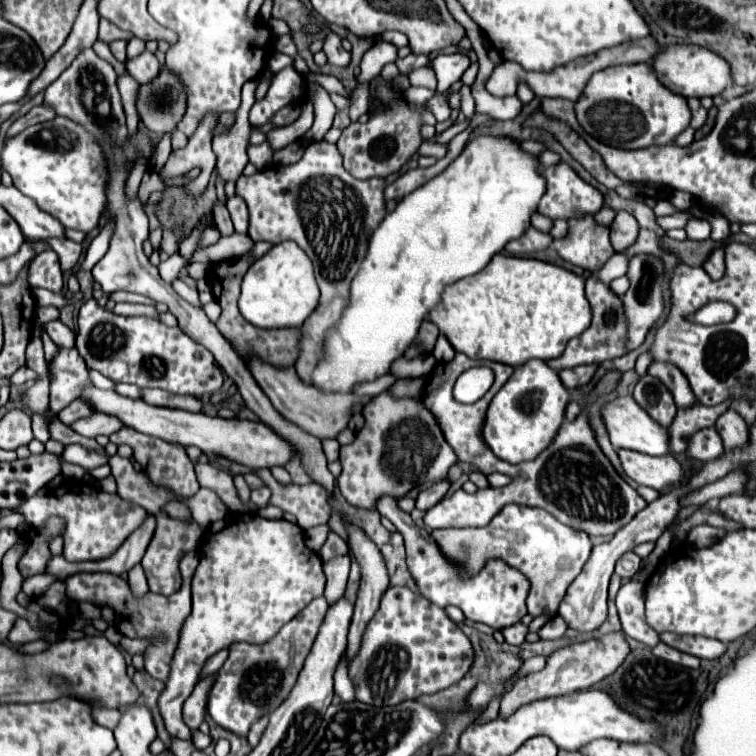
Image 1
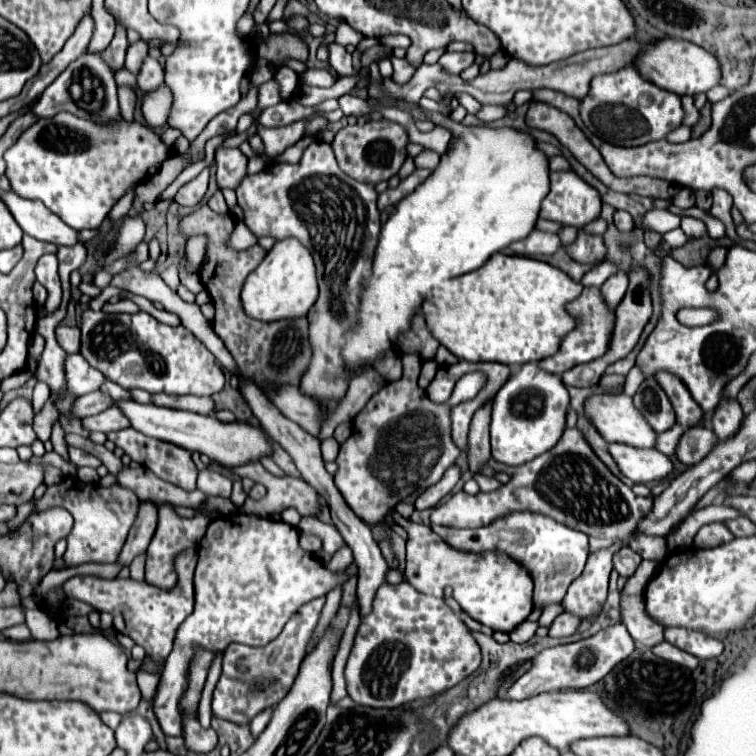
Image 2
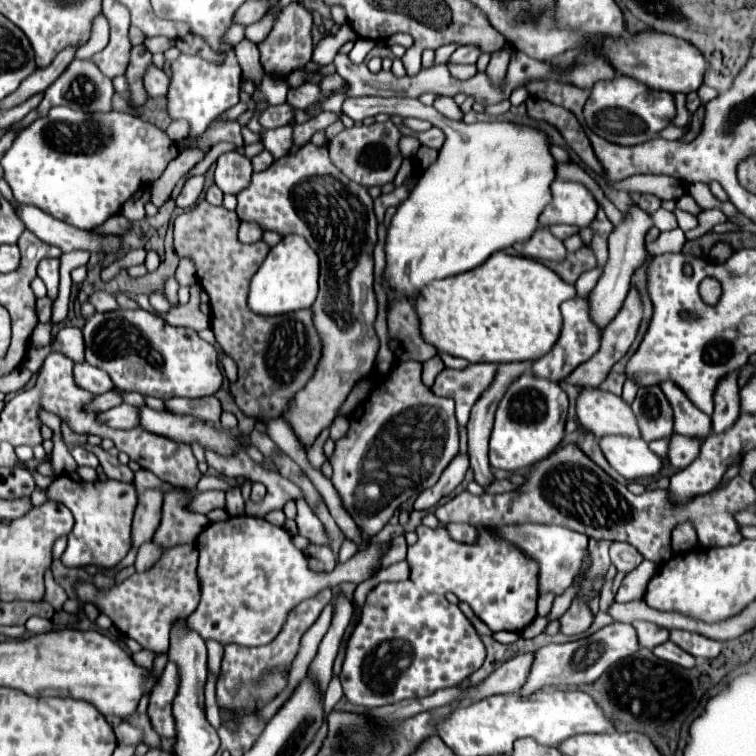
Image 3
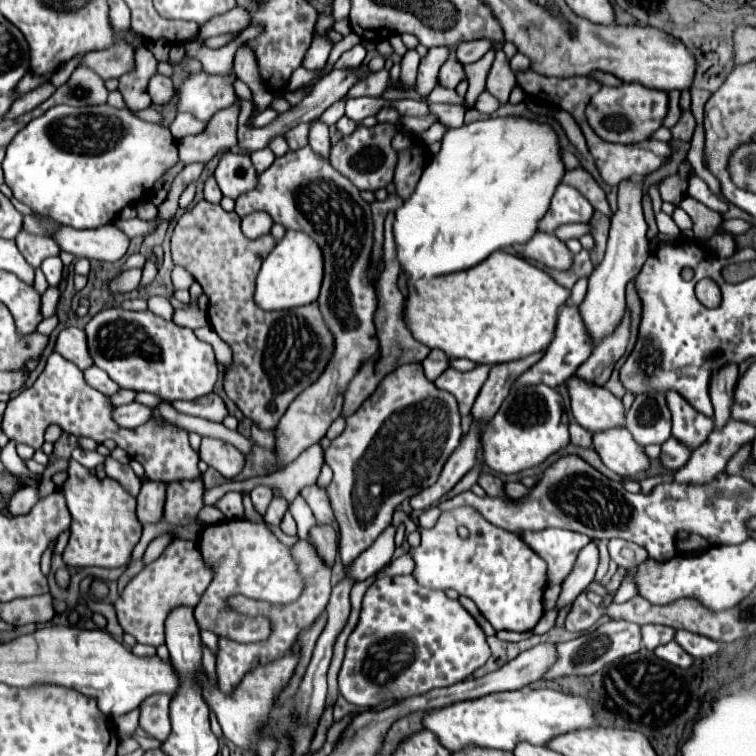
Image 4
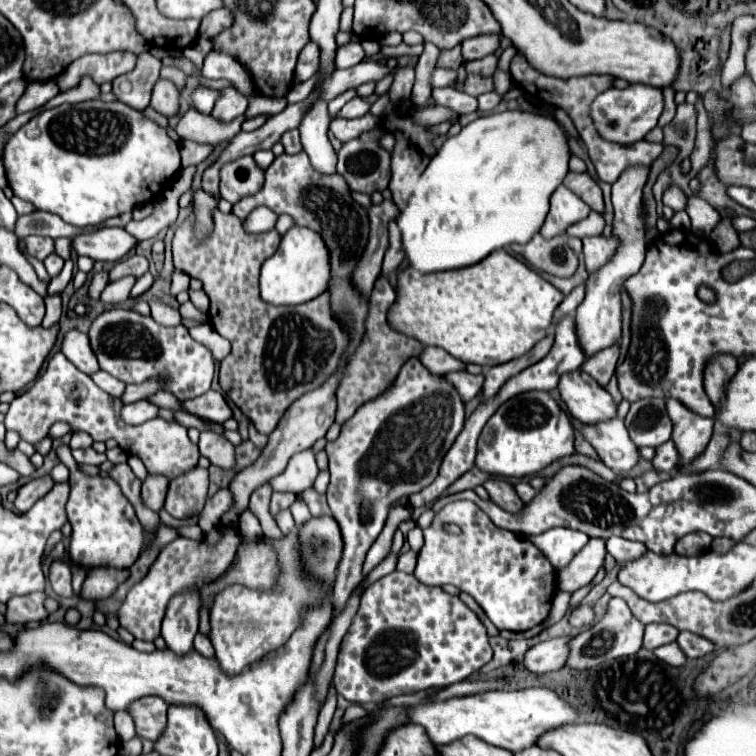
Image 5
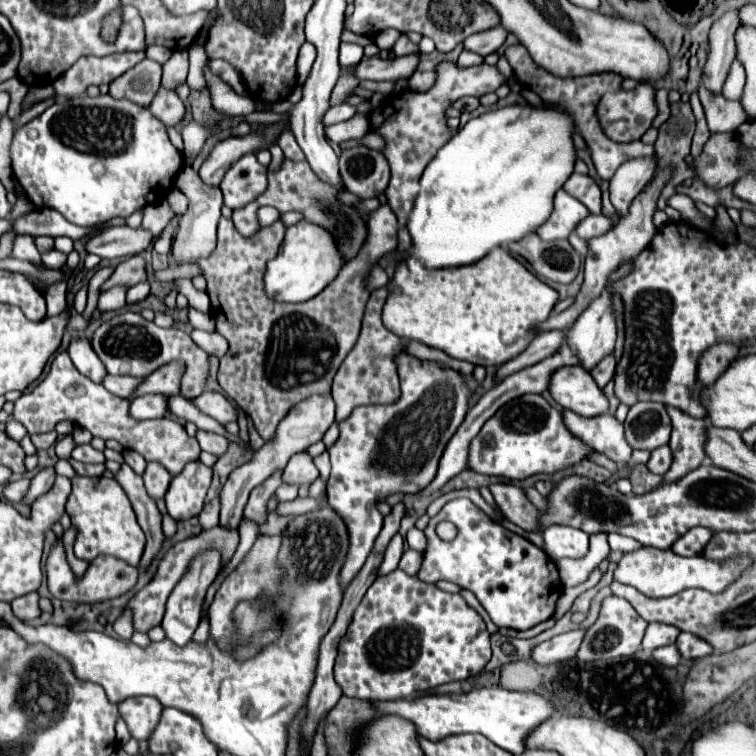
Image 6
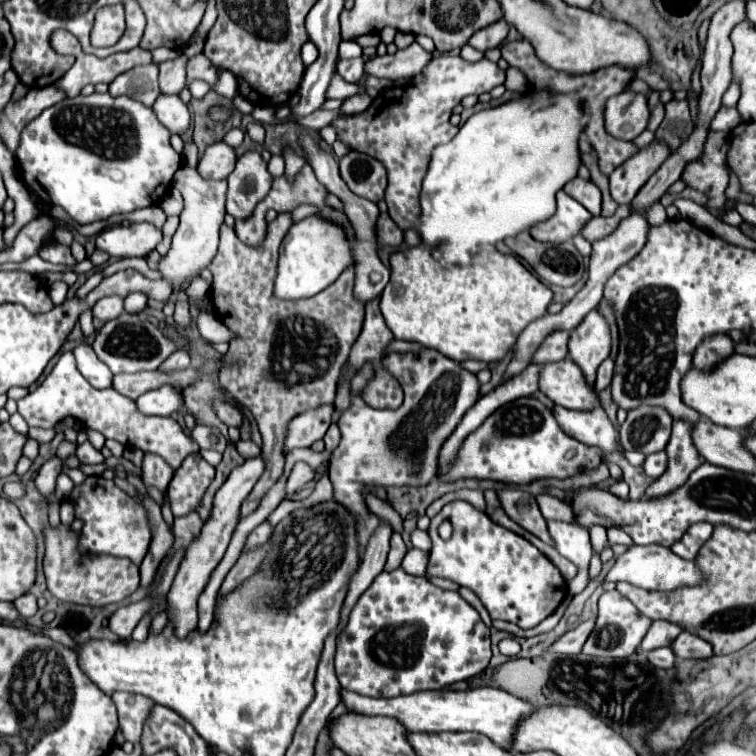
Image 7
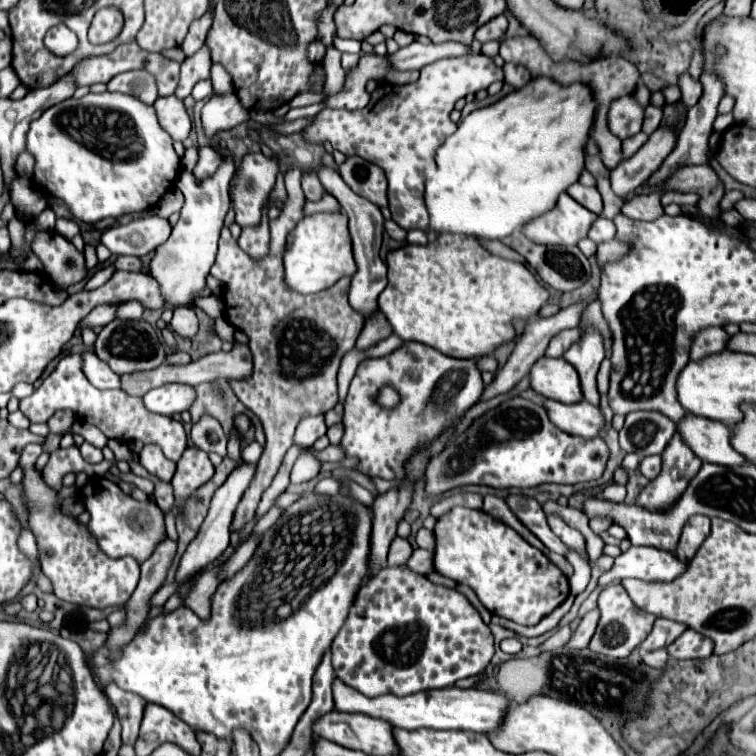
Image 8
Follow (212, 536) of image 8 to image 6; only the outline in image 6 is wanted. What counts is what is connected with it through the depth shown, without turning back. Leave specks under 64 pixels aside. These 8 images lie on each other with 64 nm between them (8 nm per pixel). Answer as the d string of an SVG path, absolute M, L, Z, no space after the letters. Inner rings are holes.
M310 396L308 400L294 406L290 410L290 414L280 422L276 438L270 440L268 444L264 444L260 450L256 450L250 462L242 464L240 468L236 468L228 476L228 482L224 484L224 488L220 492L220 522L218 522L218 526L228 528L228 530L236 530L240 520L242 520L242 510L248 502L250 492L258 484L262 484L276 468L286 468L290 456L294 456L298 452L306 452L308 446L322 440L322 436L326 434L326 430L330 428L332 422L334 422L334 400L332 400L332 396ZM204 552L204 556L196 556L196 560L192 560L192 564L188 564L188 572L184 572L184 576L180 578L180 584L176 584L176 588L168 596L162 628L166 632L166 638L170 638L174 644L184 646L192 638L192 634L200 622L200 608L202 608L206 590L214 582L214 578L220 570L220 562L222 562L220 552Z

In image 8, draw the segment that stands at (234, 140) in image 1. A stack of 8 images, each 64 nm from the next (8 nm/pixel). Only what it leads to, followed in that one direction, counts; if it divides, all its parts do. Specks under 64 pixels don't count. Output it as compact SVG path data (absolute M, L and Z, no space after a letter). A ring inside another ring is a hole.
M262 152L244 156L242 164L236 170L232 186L236 222L242 228L254 228L260 224L262 208L270 190L274 188L278 170L278 156L264 156Z

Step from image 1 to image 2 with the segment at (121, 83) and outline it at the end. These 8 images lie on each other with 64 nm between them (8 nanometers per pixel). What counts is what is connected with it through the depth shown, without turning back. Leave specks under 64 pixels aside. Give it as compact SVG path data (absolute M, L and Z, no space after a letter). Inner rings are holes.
M118 88L118 100L120 100L120 114L126 120L134 120L134 104L136 104L136 94L132 88Z

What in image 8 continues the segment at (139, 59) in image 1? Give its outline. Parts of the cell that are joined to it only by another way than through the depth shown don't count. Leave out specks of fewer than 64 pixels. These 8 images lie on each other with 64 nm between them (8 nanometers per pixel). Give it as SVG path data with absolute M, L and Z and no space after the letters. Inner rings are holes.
M166 96L166 98L158 98L154 102L154 110L158 116L160 126L178 142L184 142L190 134L192 128L192 120L182 104L182 100L178 100L176 96Z

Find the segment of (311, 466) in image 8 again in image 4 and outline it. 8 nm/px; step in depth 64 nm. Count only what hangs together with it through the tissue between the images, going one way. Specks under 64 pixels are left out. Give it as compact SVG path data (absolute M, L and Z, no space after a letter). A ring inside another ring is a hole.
M272 498L270 506L268 506L266 514L264 514L264 520L270 522L270 524L280 524L280 520L282 520L282 516L284 516L286 510L288 510L288 502L286 502L286 498L280 498L280 500Z

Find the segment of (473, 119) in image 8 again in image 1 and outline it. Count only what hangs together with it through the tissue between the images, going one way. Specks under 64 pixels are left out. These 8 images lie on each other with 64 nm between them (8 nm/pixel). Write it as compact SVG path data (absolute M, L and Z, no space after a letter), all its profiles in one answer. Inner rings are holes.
M474 136L438 176L404 196L372 234L368 254L352 280L350 306L344 310L338 326L328 332L324 356L314 370L314 386L322 392L352 392L356 382L388 374L390 364L416 338L426 314L440 304L444 286L480 272L510 240L520 238L524 228L530 226L530 218L544 192L546 184L544 176L540 176L538 156L524 152L520 142L510 136Z

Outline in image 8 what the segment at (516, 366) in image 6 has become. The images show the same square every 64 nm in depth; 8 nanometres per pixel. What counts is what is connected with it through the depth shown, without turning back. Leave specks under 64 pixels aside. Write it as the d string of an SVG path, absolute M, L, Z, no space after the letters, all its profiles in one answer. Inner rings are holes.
M572 328L572 330L562 330L560 334L556 334L546 350L546 356L552 356L552 358L558 358L562 356L576 340L580 338L580 328Z

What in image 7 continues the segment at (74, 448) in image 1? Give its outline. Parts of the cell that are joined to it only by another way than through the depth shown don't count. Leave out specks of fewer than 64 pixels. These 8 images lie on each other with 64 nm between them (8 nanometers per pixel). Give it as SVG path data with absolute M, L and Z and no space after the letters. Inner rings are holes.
M90 442L80 444L76 450L76 456L80 458L82 464L102 464L104 462L104 456L100 454L100 450L96 450Z

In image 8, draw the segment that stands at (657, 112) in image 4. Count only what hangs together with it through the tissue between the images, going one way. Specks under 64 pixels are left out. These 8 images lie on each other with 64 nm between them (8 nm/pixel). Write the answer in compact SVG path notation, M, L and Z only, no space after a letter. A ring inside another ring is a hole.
M632 96L612 102L612 108L608 112L608 126L610 132L620 140L638 134L642 128L642 120L644 120L644 110Z

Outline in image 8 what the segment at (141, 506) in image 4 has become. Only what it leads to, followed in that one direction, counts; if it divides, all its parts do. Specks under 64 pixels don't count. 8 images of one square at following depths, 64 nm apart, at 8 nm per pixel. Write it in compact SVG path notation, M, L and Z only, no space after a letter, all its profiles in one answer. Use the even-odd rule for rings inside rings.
M146 444L146 446L142 448L142 452L140 452L140 462L142 462L142 466L144 466L148 472L156 474L156 476L158 476L160 480L164 480L164 482L172 480L174 470L176 470L176 464L174 464L172 460L168 460L168 458L160 452L160 448L156 448L154 444Z

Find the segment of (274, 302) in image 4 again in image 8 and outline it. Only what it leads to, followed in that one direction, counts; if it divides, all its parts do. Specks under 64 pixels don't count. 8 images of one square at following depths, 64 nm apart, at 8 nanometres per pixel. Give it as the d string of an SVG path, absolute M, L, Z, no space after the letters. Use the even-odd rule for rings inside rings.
M320 212L304 216L288 238L284 266L288 288L300 294L326 290L342 276L352 276L356 272L356 262L352 260L352 240L348 236L348 218L344 212Z

